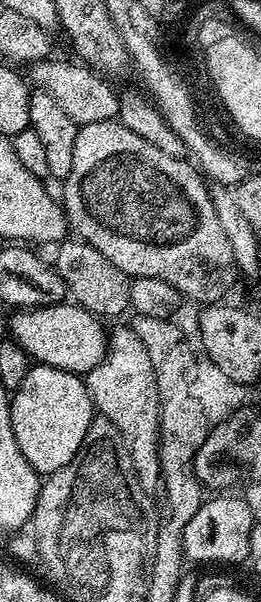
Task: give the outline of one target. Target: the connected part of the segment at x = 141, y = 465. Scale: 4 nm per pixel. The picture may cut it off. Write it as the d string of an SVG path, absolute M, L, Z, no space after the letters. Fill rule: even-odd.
M125 325L117 330L110 332L107 337L107 352L101 362L97 364L95 368L92 369L87 374L84 374L83 380L87 391L89 392L89 397L93 400L93 408L96 410L100 416L111 419L111 423L115 423L115 427L119 427L120 435L124 439L124 442L127 443L128 450L131 454L131 463L134 464L136 469L136 478L139 479L139 485L142 489L142 492L147 495L153 495L149 493L158 492L161 489L161 468L159 467L159 457L158 457L158 437L161 434L161 412L159 411L159 391L158 384L155 381L154 368L151 365L151 357L147 354L146 347L143 346L143 343L140 342L139 337L135 335L133 329L130 326Z

